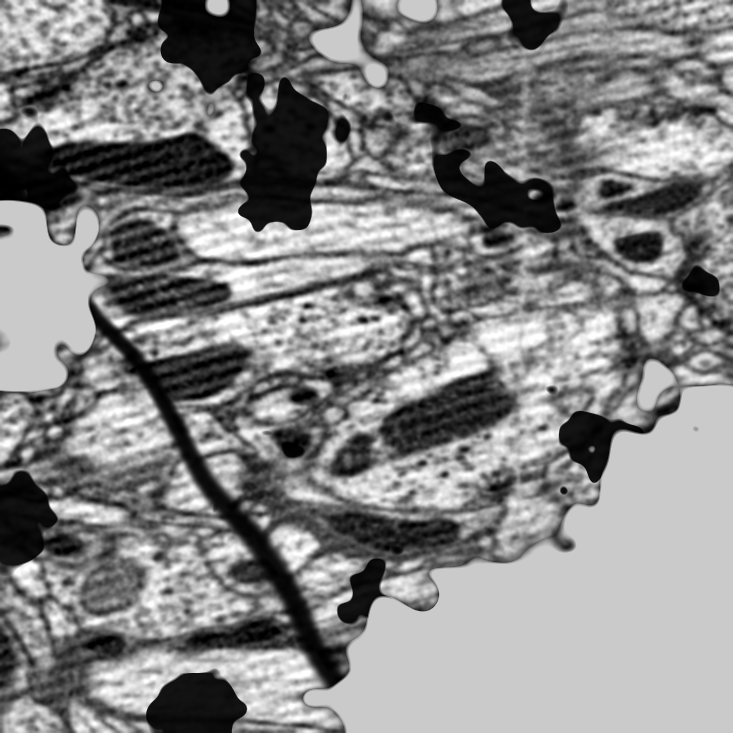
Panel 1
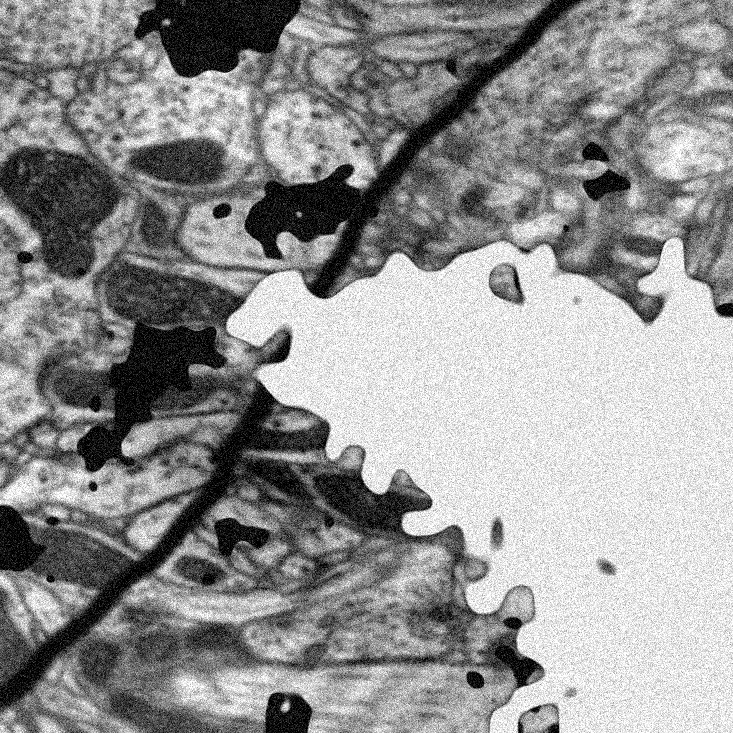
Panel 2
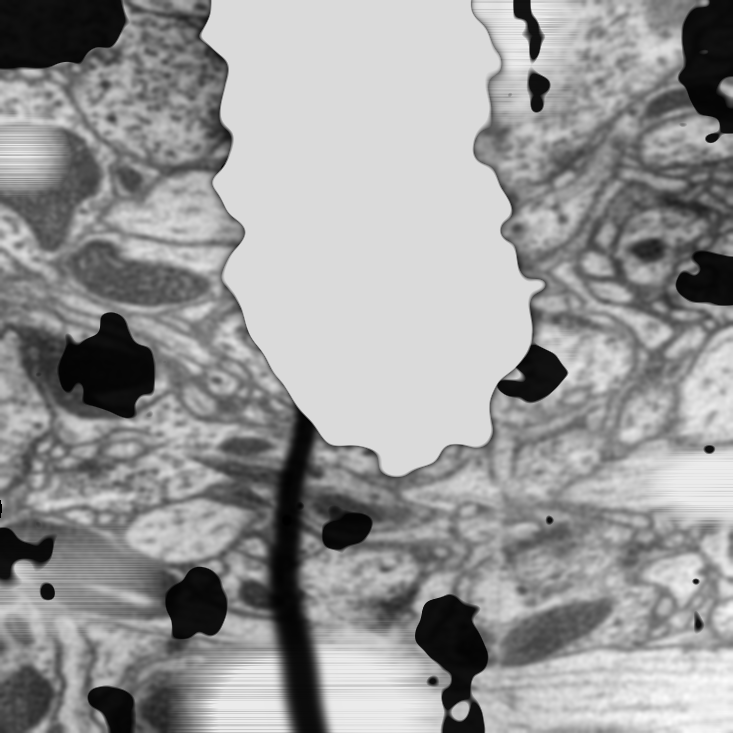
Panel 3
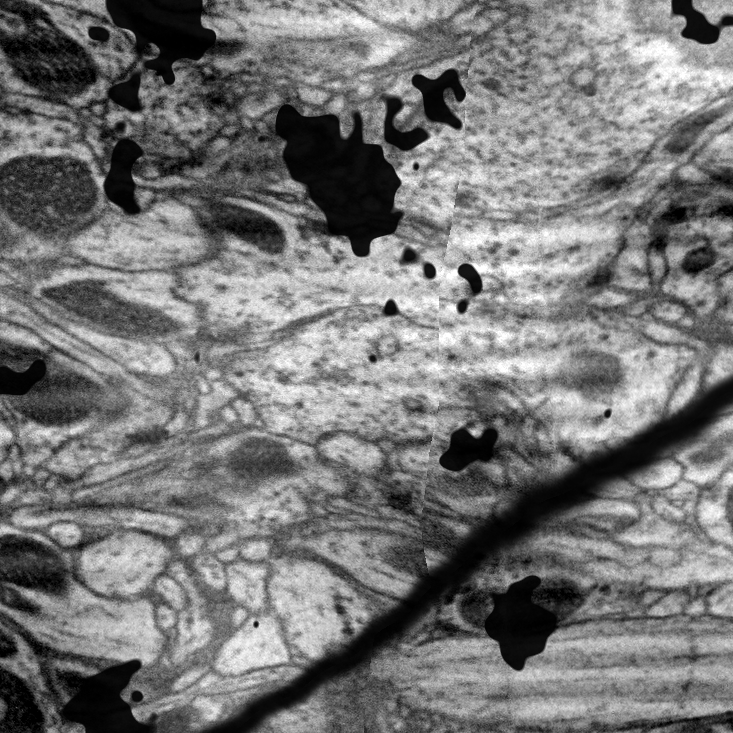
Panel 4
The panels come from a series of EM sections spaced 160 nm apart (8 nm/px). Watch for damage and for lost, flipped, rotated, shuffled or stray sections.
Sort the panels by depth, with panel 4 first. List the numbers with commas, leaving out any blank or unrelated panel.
4, 3, 2, 1

